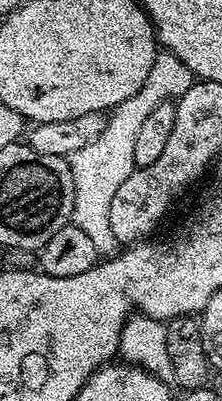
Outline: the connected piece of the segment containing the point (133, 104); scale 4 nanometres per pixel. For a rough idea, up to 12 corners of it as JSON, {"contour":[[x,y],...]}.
{"contour":[[158,51],[143,86],[102,134],[67,158],[71,222],[98,255],[119,248],[112,199],[136,168],[134,145],[154,108],[195,82]]}

